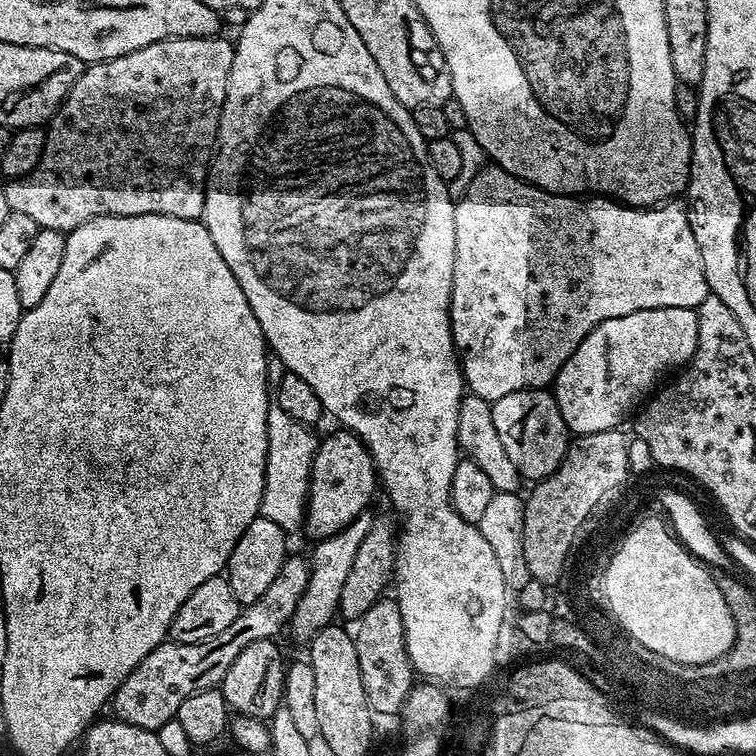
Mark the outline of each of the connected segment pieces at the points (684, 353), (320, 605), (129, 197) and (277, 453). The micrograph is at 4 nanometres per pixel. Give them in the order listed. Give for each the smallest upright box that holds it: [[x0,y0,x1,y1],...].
[[554,308,698,436],[290,514,372,642],[2,35,236,234],[260,406,318,534]]

